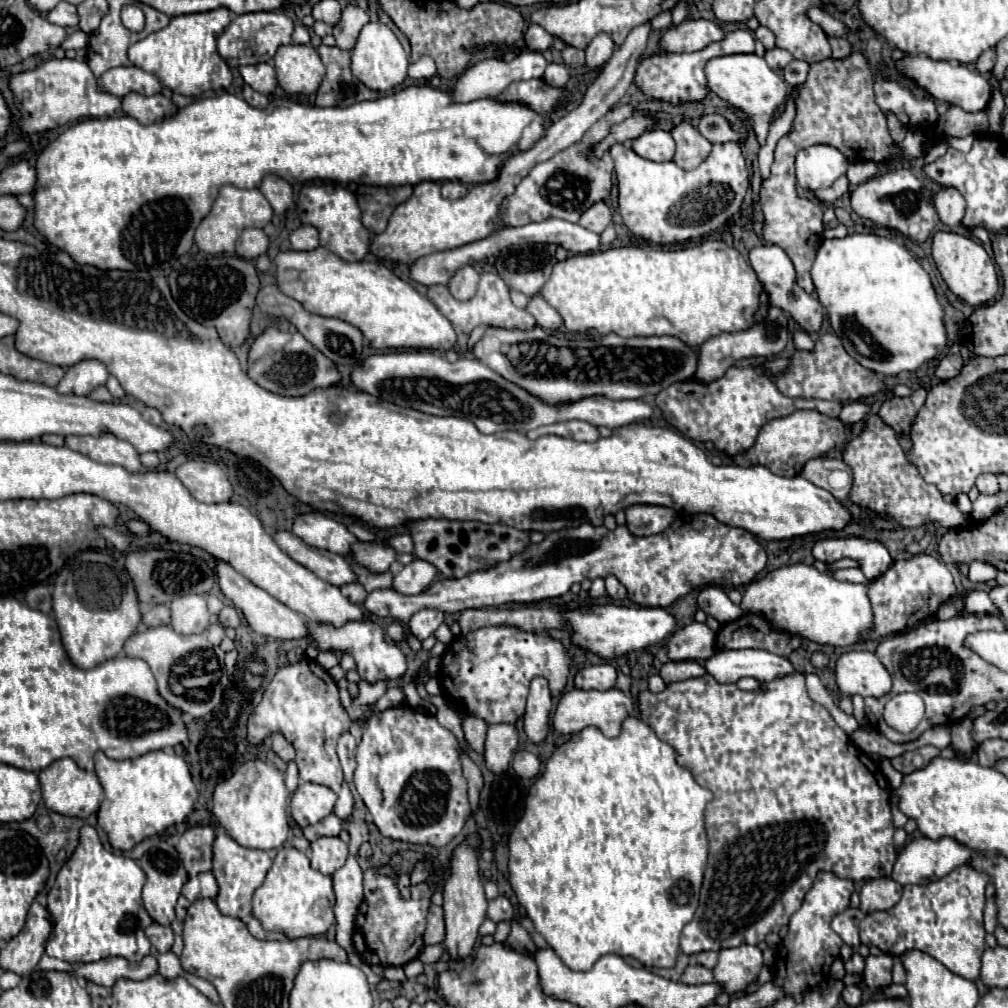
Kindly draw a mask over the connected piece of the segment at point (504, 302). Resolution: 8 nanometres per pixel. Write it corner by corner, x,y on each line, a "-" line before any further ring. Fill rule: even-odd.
482,273
480,277
480,285
478,291
472,299
468,301
458,301
450,295
448,287
444,285
434,285
428,287
428,297
430,301
450,319
450,323
458,329
462,329
464,333
470,333
476,325
492,325
492,327
502,327
502,329
532,329
536,325
534,317
526,311
526,309
518,309
508,295
508,285
500,279
500,275
496,273

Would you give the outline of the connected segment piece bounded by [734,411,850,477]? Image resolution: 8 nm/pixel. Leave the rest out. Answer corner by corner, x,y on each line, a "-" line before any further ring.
794,411
788,417
768,421
760,429
760,435
758,435
754,447
748,449
746,453
740,453
738,457
734,457
734,463
742,465
742,467
764,465
776,475
794,477
794,475
800,475
806,461
810,461
814,457
822,457
836,447
844,447
848,441
848,431
850,431
850,425
840,421
838,417
828,417
818,411

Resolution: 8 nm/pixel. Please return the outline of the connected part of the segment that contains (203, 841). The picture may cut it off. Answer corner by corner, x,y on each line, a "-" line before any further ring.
198,825
190,827
176,843
180,861
190,877
212,869
212,841
214,829
208,825

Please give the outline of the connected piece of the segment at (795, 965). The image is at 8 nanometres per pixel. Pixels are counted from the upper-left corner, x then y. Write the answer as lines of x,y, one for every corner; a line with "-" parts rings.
820,871
816,875
812,889
806,893
802,907
790,917
788,935
780,943
780,951
776,951
776,977
774,981
796,1001
802,999
802,993
822,983
834,959
840,955
842,939
832,931
830,921
834,915
844,911
850,905
850,893
854,891
854,883
850,879
840,879
830,871

